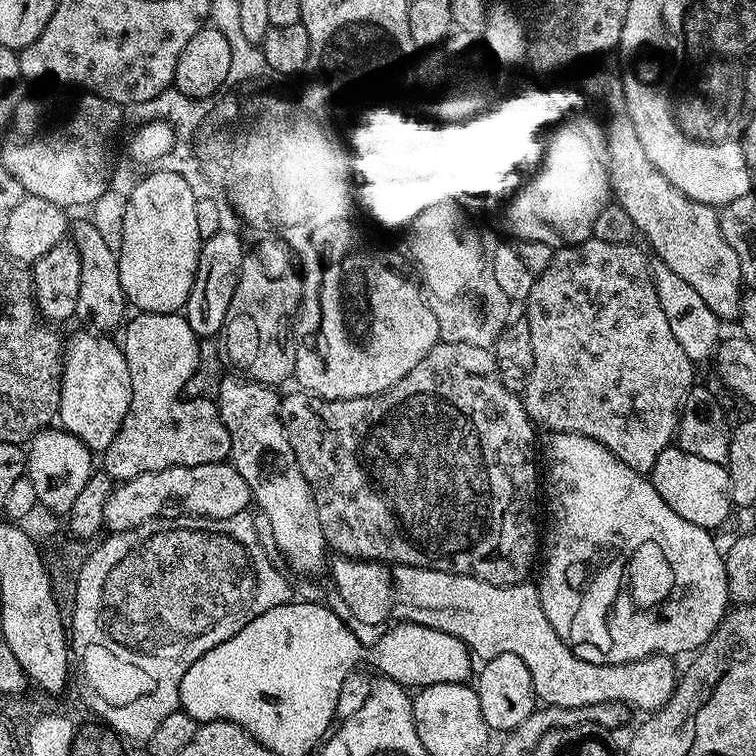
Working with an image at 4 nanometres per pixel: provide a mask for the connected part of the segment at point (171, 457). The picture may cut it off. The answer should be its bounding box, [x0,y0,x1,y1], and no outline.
[102,312,231,482]

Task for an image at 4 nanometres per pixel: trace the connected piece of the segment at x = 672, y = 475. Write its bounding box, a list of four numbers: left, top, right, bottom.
[650,446,733,529]

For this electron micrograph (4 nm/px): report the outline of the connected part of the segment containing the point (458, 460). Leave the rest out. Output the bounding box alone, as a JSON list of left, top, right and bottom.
[280,342,542,588]

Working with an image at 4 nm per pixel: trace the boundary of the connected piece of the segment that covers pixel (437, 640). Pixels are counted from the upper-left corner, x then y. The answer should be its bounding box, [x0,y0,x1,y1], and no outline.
[370,622,474,690]

